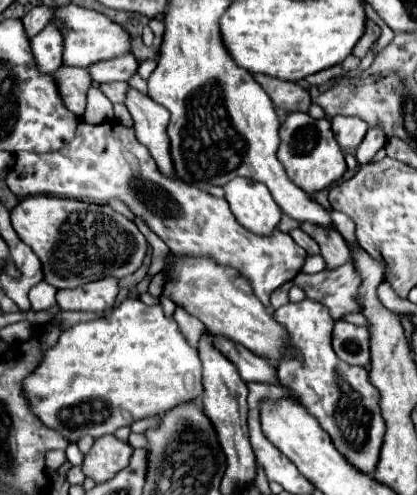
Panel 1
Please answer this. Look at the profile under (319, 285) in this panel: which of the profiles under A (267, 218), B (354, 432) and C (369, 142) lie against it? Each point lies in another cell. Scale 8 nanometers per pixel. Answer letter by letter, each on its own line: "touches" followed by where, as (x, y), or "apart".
A: apart
B: touches (324, 306)
C: apart

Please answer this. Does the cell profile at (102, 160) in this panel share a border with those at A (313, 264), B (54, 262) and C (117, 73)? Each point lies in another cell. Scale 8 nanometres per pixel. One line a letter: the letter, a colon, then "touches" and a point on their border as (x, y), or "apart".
A: touches (303, 262)
B: touches (64, 197)
C: apart

